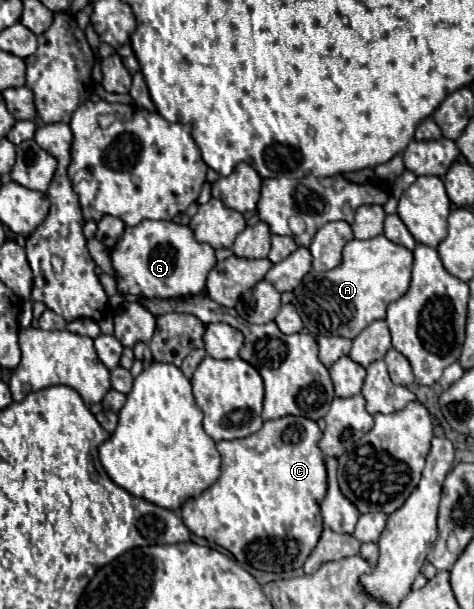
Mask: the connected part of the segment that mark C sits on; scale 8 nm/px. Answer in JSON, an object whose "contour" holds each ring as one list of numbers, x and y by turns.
{"contour":[[288,415,288,417,280,417,280,419,272,419,272,421,266,421,264,427,244,439,232,439,232,441,218,441,216,443,216,449,222,457,222,473,218,477,218,481,206,489,204,493,200,493,198,497,186,501,180,509,180,515,182,515,182,521,184,525,198,537,204,537,224,549,228,549,240,563,248,563,252,565,254,569,260,569,260,571,274,571,274,573,280,573,280,571,292,571,292,569,300,569,304,565,304,561,308,559,308,555,312,553,312,549,316,547,318,539,320,539,320,533,322,533,322,517,320,517,320,501,324,499,326,495,326,465,324,465,324,455,318,447,318,441,320,441,320,435,322,431,318,429,316,421,312,419,306,419,306,417,294,417,294,415]]}

